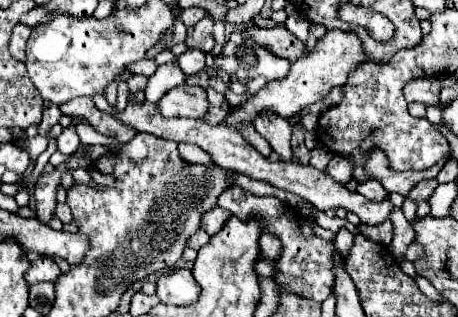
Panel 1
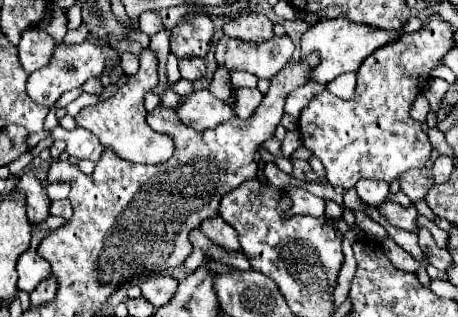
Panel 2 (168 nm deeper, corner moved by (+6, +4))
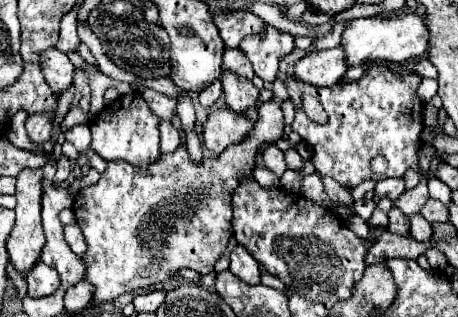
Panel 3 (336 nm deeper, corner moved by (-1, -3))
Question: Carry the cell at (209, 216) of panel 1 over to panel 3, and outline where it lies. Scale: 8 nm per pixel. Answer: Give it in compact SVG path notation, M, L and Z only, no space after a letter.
M240 244L232 248L232 254L230 254L230 270L240 280L244 280L246 284L260 284L260 266L258 266L258 262Z

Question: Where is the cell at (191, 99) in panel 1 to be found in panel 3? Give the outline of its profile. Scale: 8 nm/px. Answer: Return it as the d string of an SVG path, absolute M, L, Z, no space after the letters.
M228 106L214 108L204 122L204 146L216 156L228 144L240 142L252 130L252 126L252 120L232 112Z

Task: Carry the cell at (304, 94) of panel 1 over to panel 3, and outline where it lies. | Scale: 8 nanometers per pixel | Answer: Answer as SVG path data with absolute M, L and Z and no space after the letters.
M414 12L410 14L378 14L372 18L360 18L346 22L342 42L348 68L360 66L368 60L386 60L386 62L404 62L414 56L420 56L428 48L428 28L422 28L422 18Z

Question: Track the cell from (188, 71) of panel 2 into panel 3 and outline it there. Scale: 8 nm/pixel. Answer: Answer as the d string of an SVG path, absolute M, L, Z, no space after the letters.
M214 80L208 88L204 88L204 90L198 94L198 98L200 98L200 104L202 104L202 106L210 108L210 106L216 104L216 100L220 98L220 94L222 94L222 82L220 82L220 80Z

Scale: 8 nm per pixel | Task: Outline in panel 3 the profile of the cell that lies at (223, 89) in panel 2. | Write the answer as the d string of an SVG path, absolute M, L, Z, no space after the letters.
M226 48L224 50L224 68L234 72L234 74L240 74L240 76L244 76L248 80L252 80L252 76L254 76L252 66L248 64L248 60L242 56L242 52L238 48L234 48L234 50Z

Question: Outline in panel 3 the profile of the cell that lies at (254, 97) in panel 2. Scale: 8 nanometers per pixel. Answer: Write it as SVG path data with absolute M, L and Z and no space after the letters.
M230 72L222 74L222 88L224 88L226 106L238 114L246 114L246 110L254 108L256 102L260 100L260 92L250 80L234 76Z

